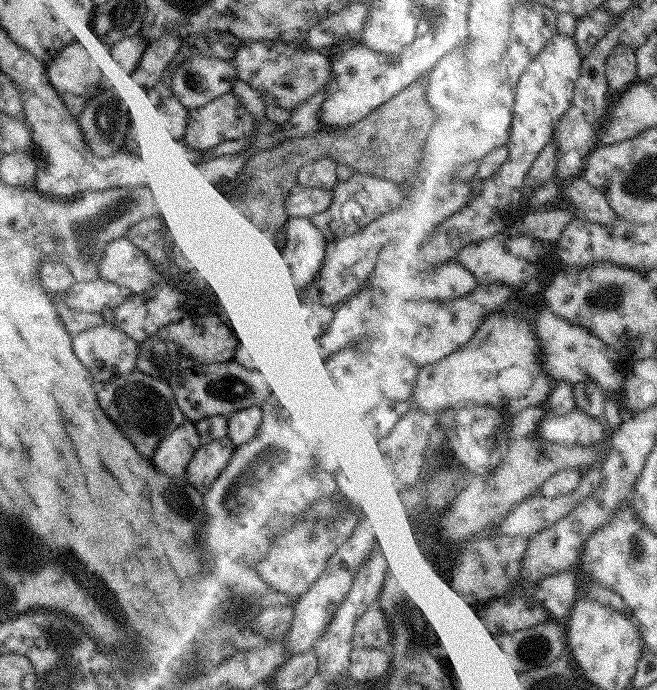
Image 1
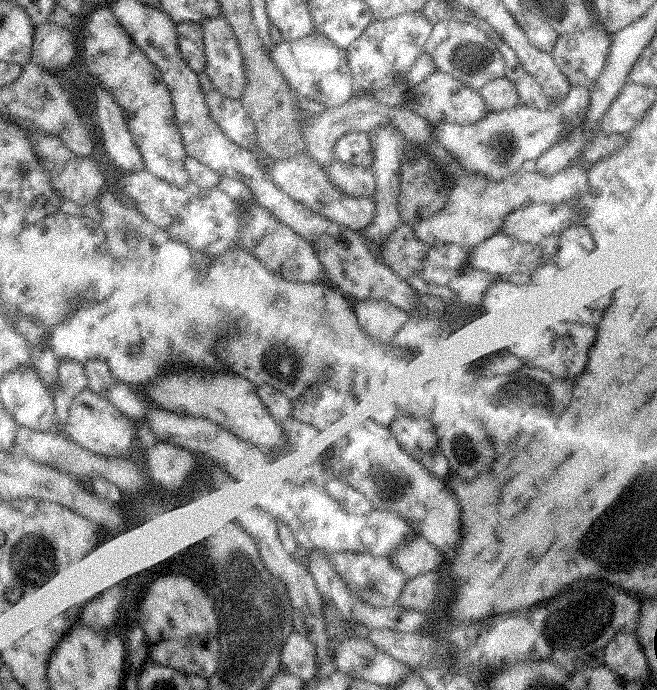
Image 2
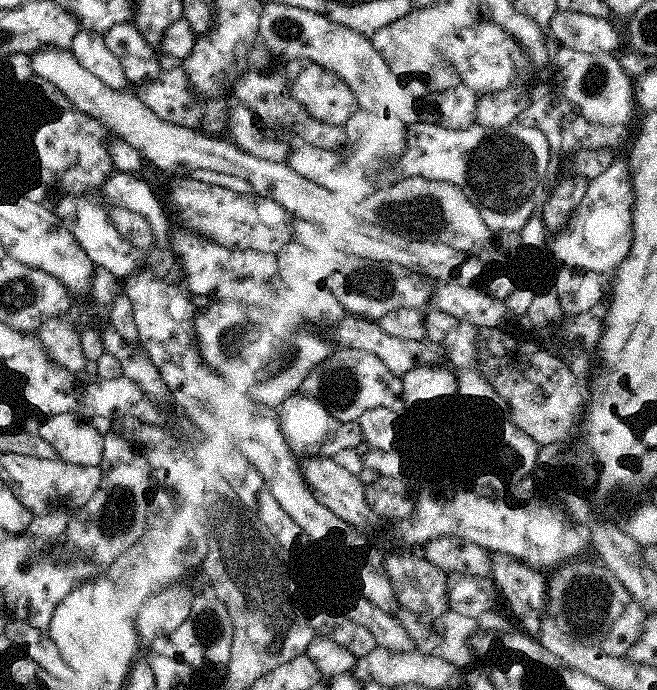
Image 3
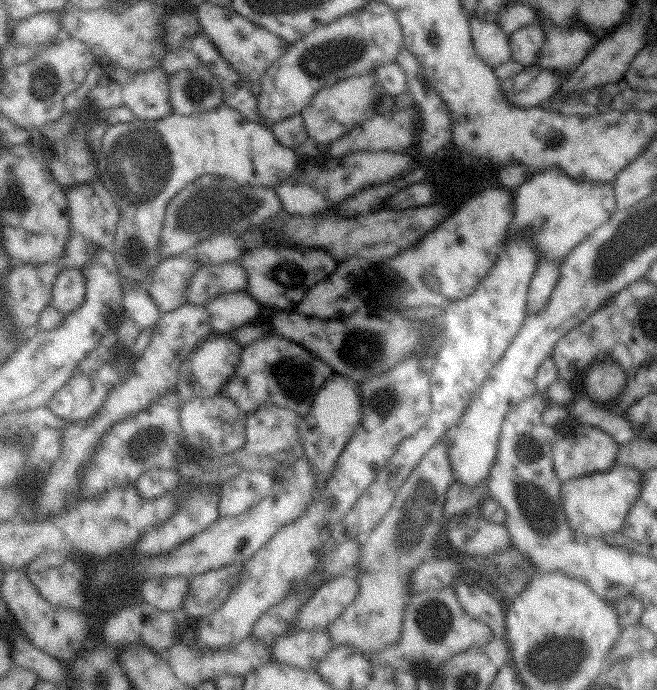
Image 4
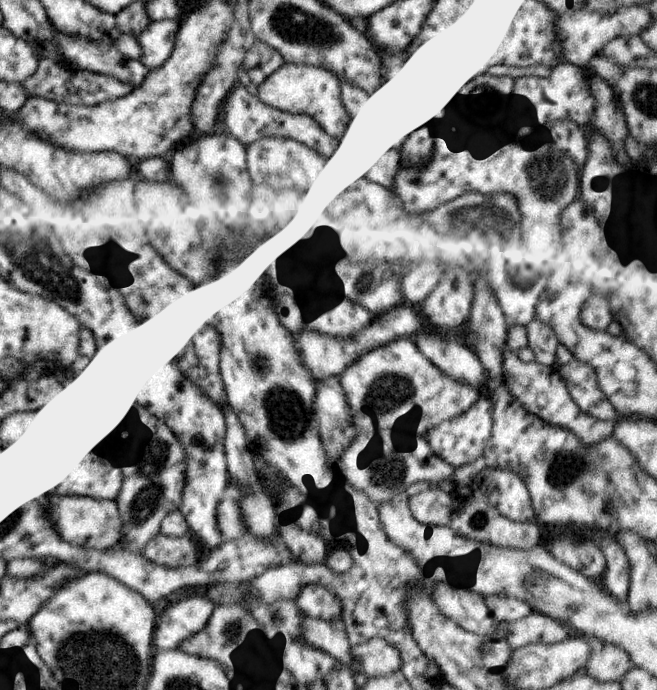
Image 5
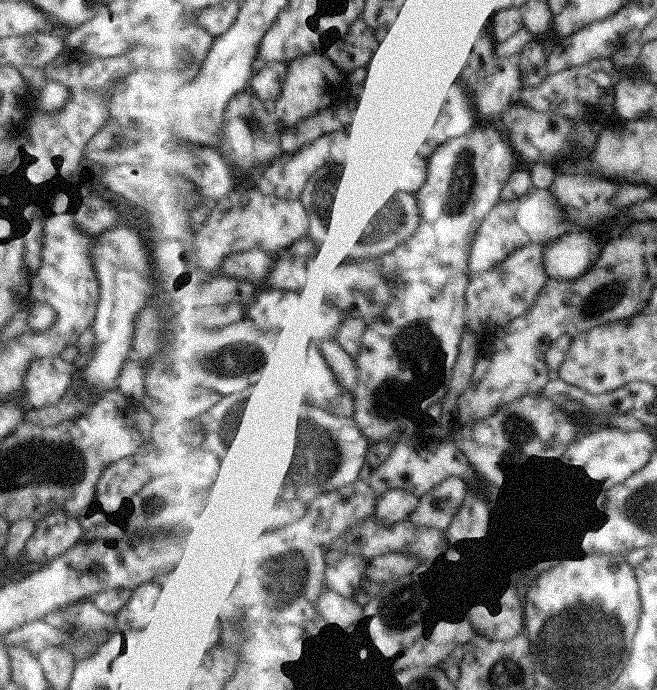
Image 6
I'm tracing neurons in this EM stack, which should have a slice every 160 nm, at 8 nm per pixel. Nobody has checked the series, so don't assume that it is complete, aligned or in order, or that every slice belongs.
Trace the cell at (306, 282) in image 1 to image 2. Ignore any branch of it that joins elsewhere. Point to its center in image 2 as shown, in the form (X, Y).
(386, 144)

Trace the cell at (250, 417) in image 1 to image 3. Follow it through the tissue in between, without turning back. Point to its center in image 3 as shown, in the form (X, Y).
(379, 429)

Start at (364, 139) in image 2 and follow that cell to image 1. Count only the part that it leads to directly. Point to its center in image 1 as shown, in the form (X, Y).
(323, 175)

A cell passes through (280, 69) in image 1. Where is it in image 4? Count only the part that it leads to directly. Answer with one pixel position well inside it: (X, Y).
(252, 50)

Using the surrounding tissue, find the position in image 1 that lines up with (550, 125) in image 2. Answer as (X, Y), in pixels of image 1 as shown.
(92, 154)

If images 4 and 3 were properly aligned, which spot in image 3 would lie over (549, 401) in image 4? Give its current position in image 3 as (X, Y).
(112, 393)

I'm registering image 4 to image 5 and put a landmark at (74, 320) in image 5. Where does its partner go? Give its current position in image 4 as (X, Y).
(552, 341)

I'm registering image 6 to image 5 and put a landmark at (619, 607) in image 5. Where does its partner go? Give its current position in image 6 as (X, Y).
(14, 594)

